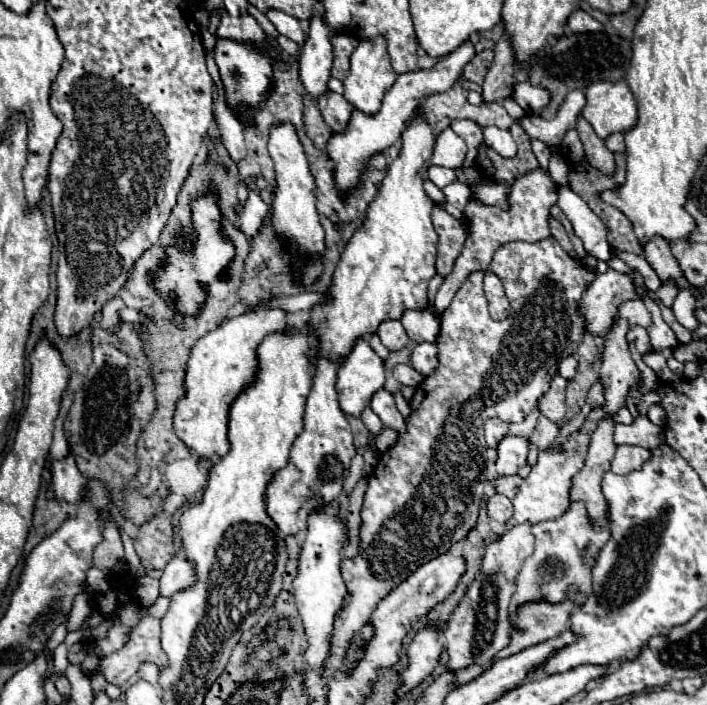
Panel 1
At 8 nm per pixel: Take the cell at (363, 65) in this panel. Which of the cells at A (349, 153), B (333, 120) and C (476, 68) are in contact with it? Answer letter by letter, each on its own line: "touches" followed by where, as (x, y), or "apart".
A: touches (381, 101)
B: touches (347, 101)
C: apart

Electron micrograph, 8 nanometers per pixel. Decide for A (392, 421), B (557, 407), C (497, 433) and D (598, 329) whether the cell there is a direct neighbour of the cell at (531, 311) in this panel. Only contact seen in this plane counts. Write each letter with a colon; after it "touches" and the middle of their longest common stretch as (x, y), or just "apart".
A: touches (406, 427)
B: touches (547, 390)
C: touches (487, 420)
D: touches (579, 303)

